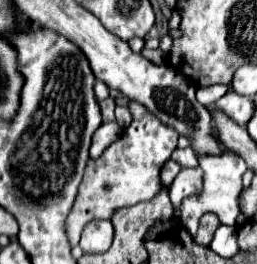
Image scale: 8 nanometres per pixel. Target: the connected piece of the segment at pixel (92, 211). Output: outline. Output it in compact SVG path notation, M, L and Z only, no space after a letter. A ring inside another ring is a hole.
M132 101L132 123L124 129L118 141L114 141L98 159L90 159L86 165L84 179L76 203L68 215L68 237L72 245L78 245L82 227L94 219L112 219L118 209L132 207L140 201L154 199L162 189L160 169L170 159L178 143L178 133L150 113L142 103Z

